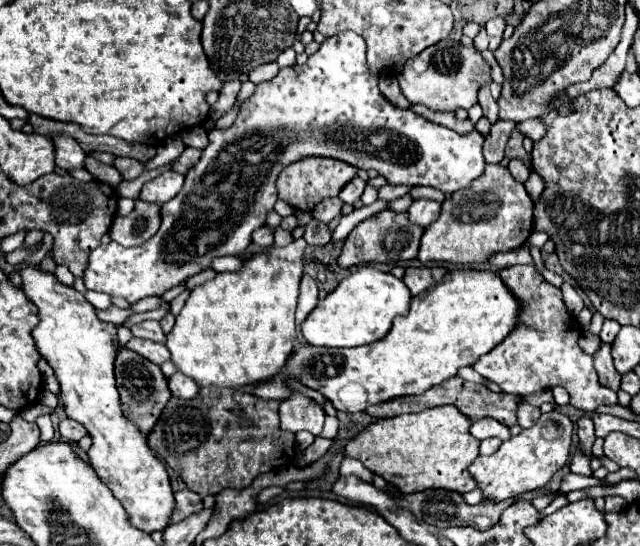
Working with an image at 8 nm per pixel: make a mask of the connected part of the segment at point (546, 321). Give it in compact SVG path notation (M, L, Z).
M534 265L506 267L500 271L500 277L524 307L522 325L518 327L520 331L512 331L512 335L508 335L500 347L482 355L474 363L474 369L482 377L494 381L504 393L524 397L540 389L562 385L570 393L570 405L586 413L594 413L600 405L616 405L616 391L600 385L592 357L584 355L584 351L578 347L582 327L568 315L560 289L548 283Z

